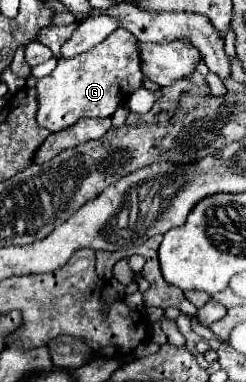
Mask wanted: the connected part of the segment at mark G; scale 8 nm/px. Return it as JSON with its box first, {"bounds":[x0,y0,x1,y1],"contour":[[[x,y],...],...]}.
{"bounds":[35,28,143,132],"contour":[[[119,28],[91,50],[73,58],[61,58],[49,76],[37,80],[39,110],[35,118],[39,126],[51,132],[65,130],[81,118],[107,118],[141,86],[143,76],[139,68],[137,38],[129,30]]]}

